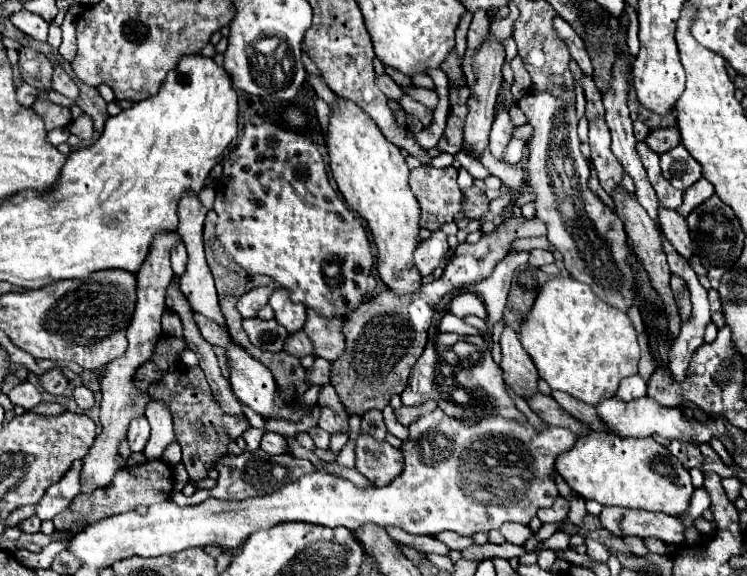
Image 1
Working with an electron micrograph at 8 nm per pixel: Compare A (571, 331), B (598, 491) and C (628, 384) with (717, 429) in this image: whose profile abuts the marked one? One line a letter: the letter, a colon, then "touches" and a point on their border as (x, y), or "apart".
A: touches (604, 399)
B: touches (629, 436)
C: touches (628, 401)

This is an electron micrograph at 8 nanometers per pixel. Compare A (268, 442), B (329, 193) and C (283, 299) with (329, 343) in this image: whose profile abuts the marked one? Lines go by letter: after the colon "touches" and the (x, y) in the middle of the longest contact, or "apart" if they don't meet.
A: apart
B: touches (323, 316)
C: touches (305, 319)

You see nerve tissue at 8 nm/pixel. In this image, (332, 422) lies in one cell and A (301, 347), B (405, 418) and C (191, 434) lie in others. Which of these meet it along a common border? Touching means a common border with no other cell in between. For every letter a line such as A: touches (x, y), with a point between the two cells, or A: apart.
A: apart
B: apart
C: apart

